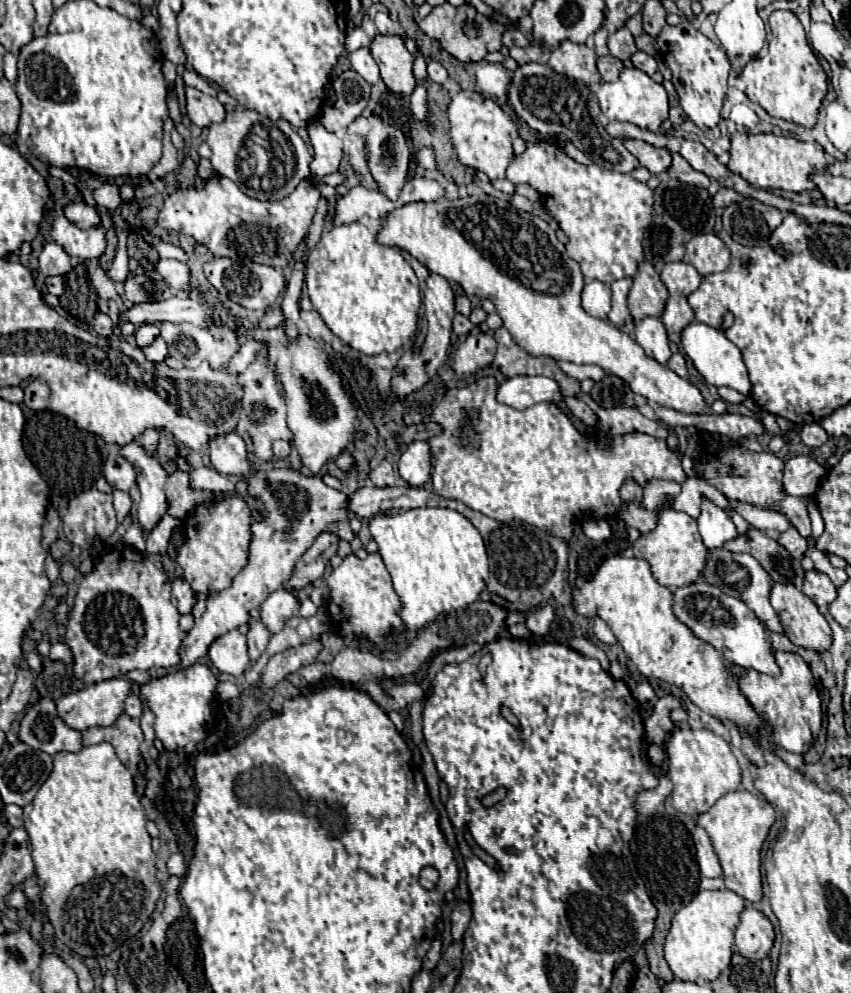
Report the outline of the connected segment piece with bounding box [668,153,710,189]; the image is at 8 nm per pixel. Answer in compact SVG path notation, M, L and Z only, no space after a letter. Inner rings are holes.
M672 153L672 165L668 169L668 175L672 179L678 179L682 183L688 183L688 185L698 185L698 187L708 187L710 185L710 179L700 173L700 171L694 171L690 167L690 163L680 155L680 153Z

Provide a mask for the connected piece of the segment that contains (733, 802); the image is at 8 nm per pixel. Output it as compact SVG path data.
M734 791L722 795L706 813L700 813L696 819L698 827L710 833L710 841L724 869L726 887L750 903L762 899L760 849L774 823L774 817L774 809L766 799L760 799L748 791Z

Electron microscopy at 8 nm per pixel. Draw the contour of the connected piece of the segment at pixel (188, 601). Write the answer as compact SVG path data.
M176 579L172 581L172 603L176 605L176 609L186 615L192 611L194 603L196 603L196 593L192 593L190 585L184 579Z

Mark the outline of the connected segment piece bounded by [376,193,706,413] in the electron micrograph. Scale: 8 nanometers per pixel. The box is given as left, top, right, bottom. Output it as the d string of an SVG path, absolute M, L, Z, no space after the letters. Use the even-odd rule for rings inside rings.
M478 193L466 199L442 199L432 203L410 203L390 211L376 233L376 241L386 247L398 247L416 257L428 271L456 281L462 285L468 297L486 297L496 305L504 327L510 331L514 341L532 357L552 357L556 361L572 361L580 365L600 365L606 373L624 379L630 389L648 401L662 407L670 407L682 413L704 413L706 401L702 393L688 381L678 377L666 365L650 359L644 349L630 339L620 329L612 327L608 321L588 315L580 305L580 293L584 287L584 277L578 263L566 253L564 245L556 239L550 225L534 213L518 211L506 199L496 199L486 193Z

